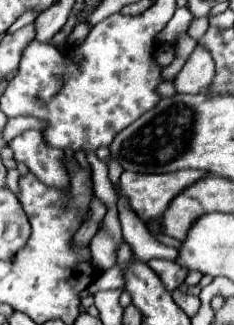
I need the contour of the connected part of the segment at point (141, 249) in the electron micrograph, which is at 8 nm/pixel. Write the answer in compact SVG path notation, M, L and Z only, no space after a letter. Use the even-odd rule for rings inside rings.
M123 198L119 200L119 220L123 226L123 238L131 244L135 258L141 262L149 262L153 258L167 258L173 260L177 258L177 250L159 244L149 230L143 226L143 222L125 206L127 202L123 202Z

